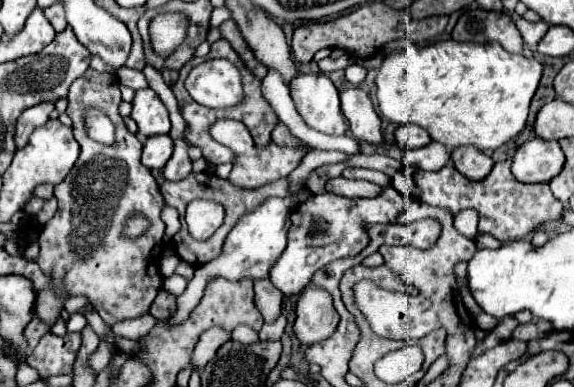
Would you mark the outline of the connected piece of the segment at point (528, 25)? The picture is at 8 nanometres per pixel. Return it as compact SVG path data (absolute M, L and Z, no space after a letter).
M517 18L515 24L517 24L517 30L521 32L525 44L527 44L531 50L537 48L537 42L545 36L545 32L547 32L547 28L549 28L549 24L543 22L543 20L541 20L541 22L527 22L525 18Z

